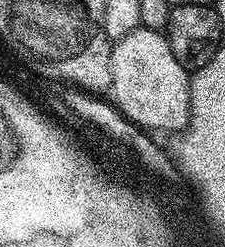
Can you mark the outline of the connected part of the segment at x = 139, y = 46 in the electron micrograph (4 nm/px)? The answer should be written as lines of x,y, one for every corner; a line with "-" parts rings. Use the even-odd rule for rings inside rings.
138,27
112,45
111,99
126,119
141,129
183,133
192,119
192,81
189,69
174,54
167,35

